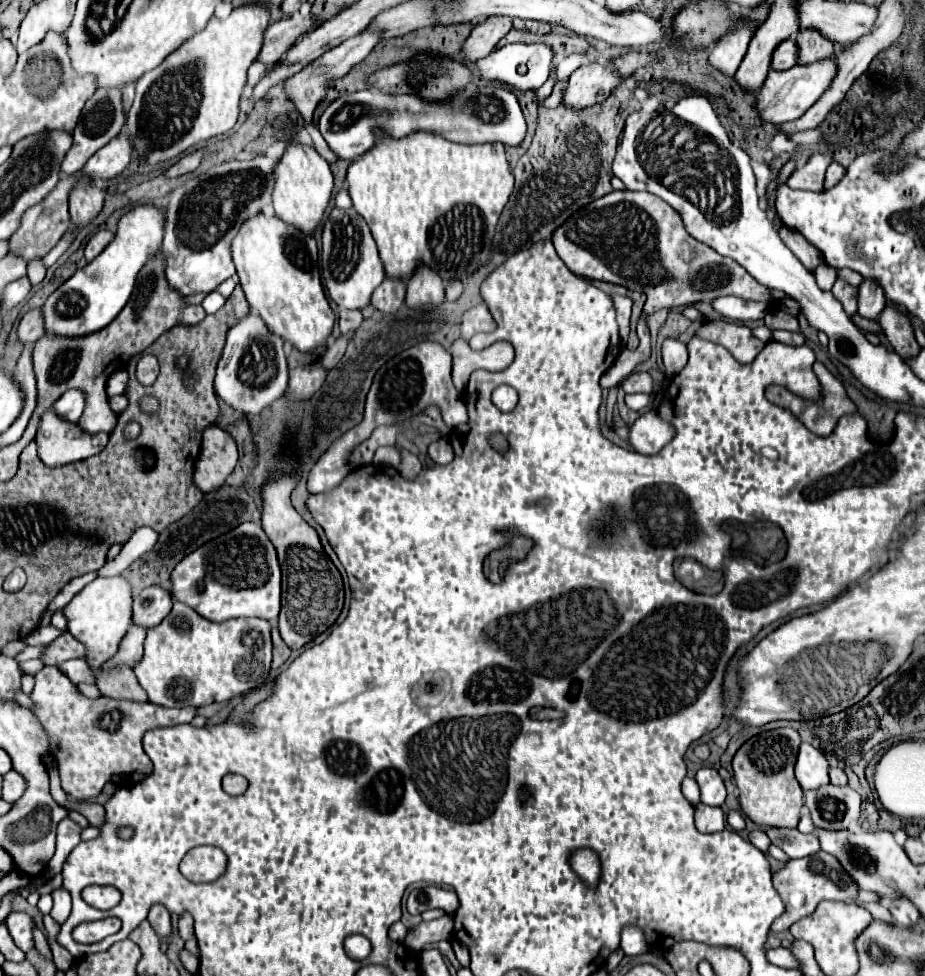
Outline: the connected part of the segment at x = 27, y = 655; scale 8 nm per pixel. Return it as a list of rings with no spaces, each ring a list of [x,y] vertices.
[[[46,645],[26,647],[26,649],[20,653],[20,657],[16,657],[16,661],[18,661],[18,663],[24,663],[24,661],[28,661],[28,659],[42,659],[44,651],[46,651]]]

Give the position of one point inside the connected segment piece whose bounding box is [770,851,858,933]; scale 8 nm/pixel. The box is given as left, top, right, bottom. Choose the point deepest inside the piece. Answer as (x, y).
(803, 883)

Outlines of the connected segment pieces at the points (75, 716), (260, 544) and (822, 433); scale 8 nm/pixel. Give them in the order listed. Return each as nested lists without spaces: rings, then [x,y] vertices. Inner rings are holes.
[[[44,667],[34,675],[32,701],[36,703],[34,715],[50,735],[50,753],[58,761],[62,789],[76,801],[88,801],[100,795],[108,781],[124,787],[135,782],[131,775],[140,775],[140,779],[137,778],[140,782],[152,775],[154,767],[142,749],[142,735],[154,727],[190,723],[196,717],[196,707],[168,709],[148,701],[138,703],[110,697],[90,699],[56,667]]]
[[[242,523],[236,529],[204,543],[186,555],[172,571],[172,597],[190,605],[208,621],[260,617],[274,621],[280,613],[280,563],[276,549],[260,523]]]
[[[816,361],[816,363],[814,363],[814,373],[816,373],[816,377],[820,379],[820,383],[822,383],[822,387],[824,387],[824,397],[822,397],[818,403],[808,403],[808,401],[792,395],[792,393],[786,391],[786,389],[780,389],[780,387],[768,387],[768,389],[766,389],[766,397],[768,397],[774,405],[788,409],[788,411],[790,411],[808,431],[812,431],[814,435],[818,435],[818,437],[828,437],[828,435],[832,433],[832,429],[836,427],[838,419],[840,419],[842,415],[846,415],[846,413],[856,411],[856,405],[848,399],[842,383],[826,369],[824,363]]]

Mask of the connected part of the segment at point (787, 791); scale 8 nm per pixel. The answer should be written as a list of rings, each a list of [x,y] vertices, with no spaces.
[[[792,727],[764,731],[748,739],[738,753],[734,755],[732,769],[734,779],[740,789],[738,801],[744,811],[756,825],[766,827],[796,827],[800,819],[800,809],[804,805],[802,789],[794,779],[794,765],[798,757],[800,735]]]

